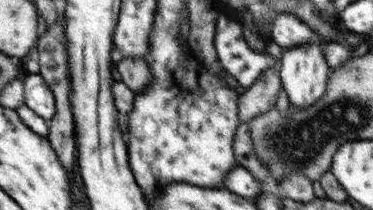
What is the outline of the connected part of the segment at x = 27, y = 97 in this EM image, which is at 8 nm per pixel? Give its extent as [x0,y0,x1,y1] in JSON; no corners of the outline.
[24,73,57,121]

